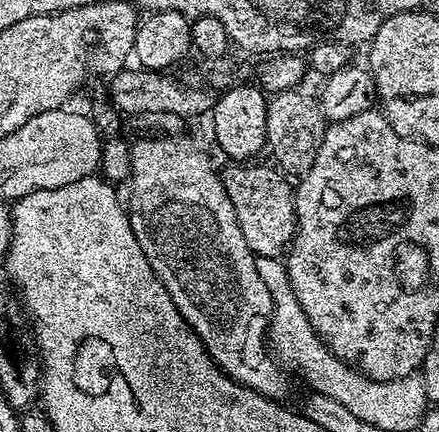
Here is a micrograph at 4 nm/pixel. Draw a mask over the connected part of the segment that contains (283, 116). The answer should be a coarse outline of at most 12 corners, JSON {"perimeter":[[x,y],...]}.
{"perimeter":[[301,87],[266,101],[266,148],[283,173],[307,172],[328,127]]}

